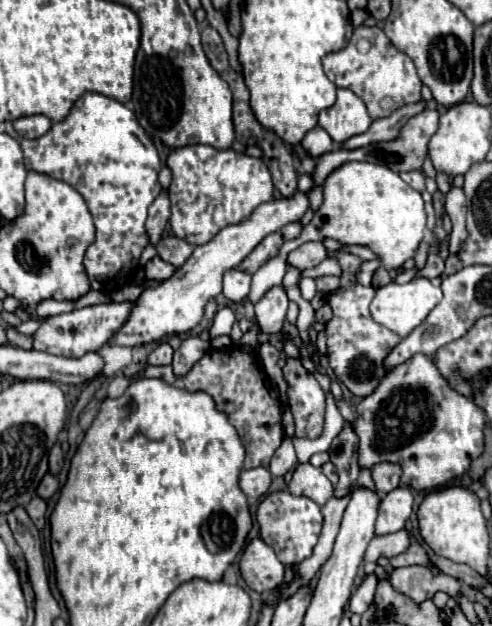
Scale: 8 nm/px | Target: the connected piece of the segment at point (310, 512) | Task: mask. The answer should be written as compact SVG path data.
M288 491L270 493L260 503L260 507L256 511L256 517L258 517L262 541L268 543L276 551L278 559L286 567L292 567L292 565L300 563L302 559L306 559L312 553L312 547L316 545L320 529L322 529L320 507L312 499L308 499L308 497L294 497Z

